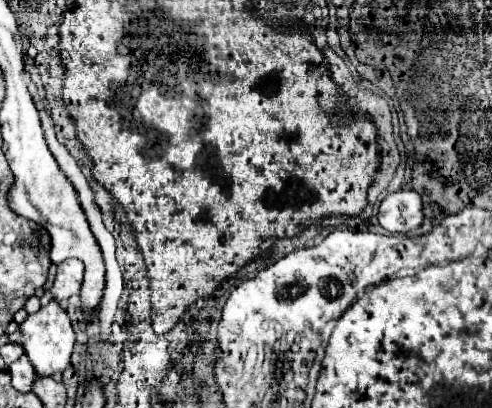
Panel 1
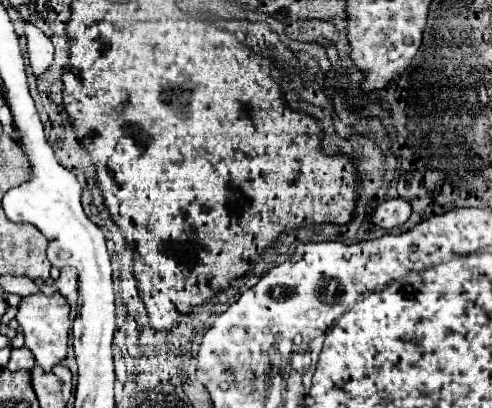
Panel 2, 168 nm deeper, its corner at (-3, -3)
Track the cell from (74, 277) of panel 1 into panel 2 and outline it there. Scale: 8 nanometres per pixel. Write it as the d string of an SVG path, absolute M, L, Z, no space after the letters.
M73 267L61 269L61 275L59 275L59 279L55 281L55 285L57 285L57 291L59 291L63 297L69 297L71 293L77 291L77 271L73 271Z

